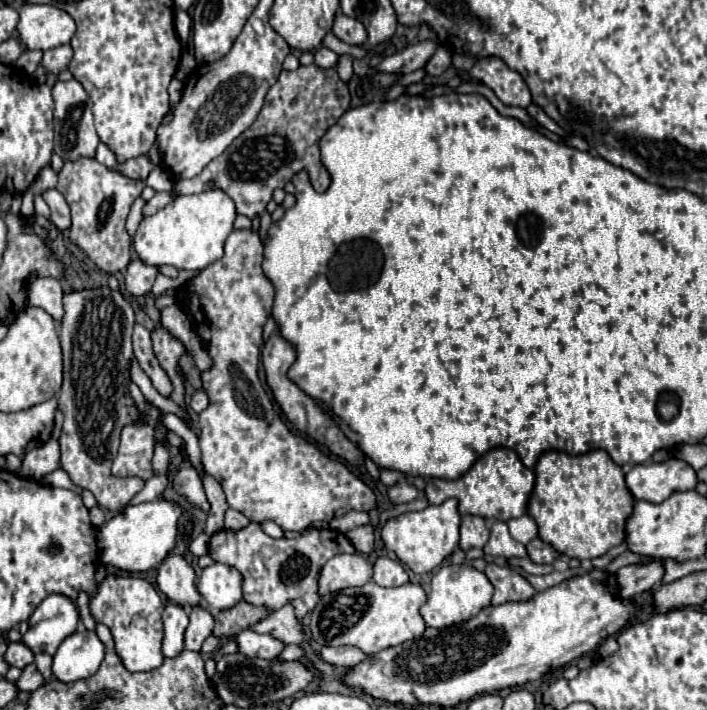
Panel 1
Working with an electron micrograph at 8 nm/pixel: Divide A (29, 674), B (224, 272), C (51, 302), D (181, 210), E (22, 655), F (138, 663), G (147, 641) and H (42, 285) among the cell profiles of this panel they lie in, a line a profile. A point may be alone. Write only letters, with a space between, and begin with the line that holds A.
A
B
C H
D
E
F G

